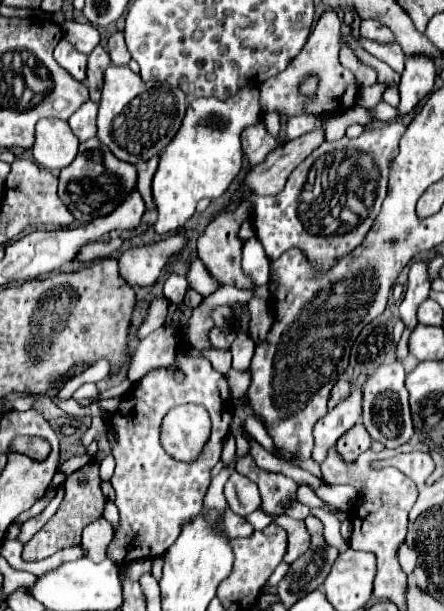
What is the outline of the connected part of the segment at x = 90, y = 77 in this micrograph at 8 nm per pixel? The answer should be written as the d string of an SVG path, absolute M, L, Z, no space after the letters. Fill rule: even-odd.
M97 45L91 53L89 53L89 63L87 63L87 79L85 79L85 85L89 87L89 93L91 93L91 101L99 103L101 99L101 89L103 89L103 75L105 75L105 69L111 65L109 61L109 55L107 51Z

